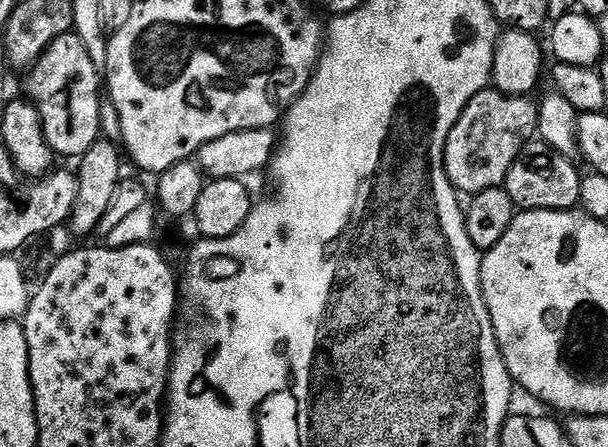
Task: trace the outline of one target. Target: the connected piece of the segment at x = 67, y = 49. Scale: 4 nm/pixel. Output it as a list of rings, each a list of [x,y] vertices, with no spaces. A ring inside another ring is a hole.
[[[76,34],[61,36],[51,41],[46,51],[28,69],[27,75],[24,95],[28,103],[37,108],[49,149],[58,157],[84,156],[102,135],[101,100],[103,104],[103,80],[99,69],[91,62],[91,54],[87,54],[87,46],[83,46]]]

